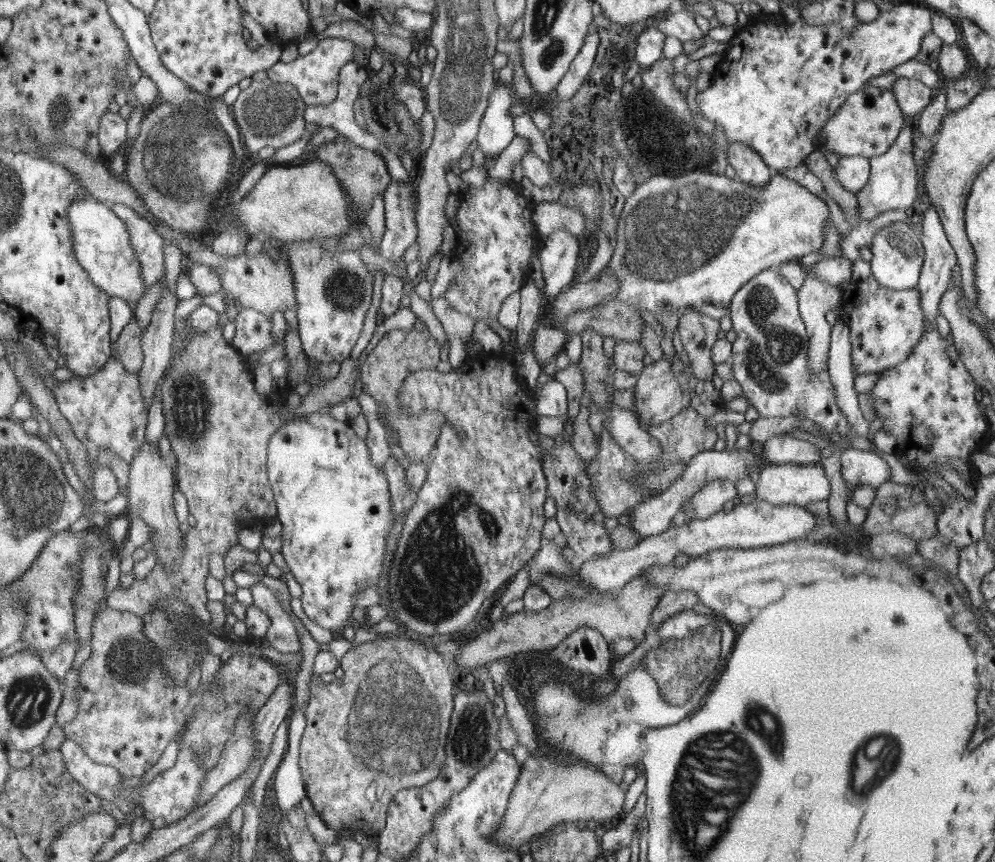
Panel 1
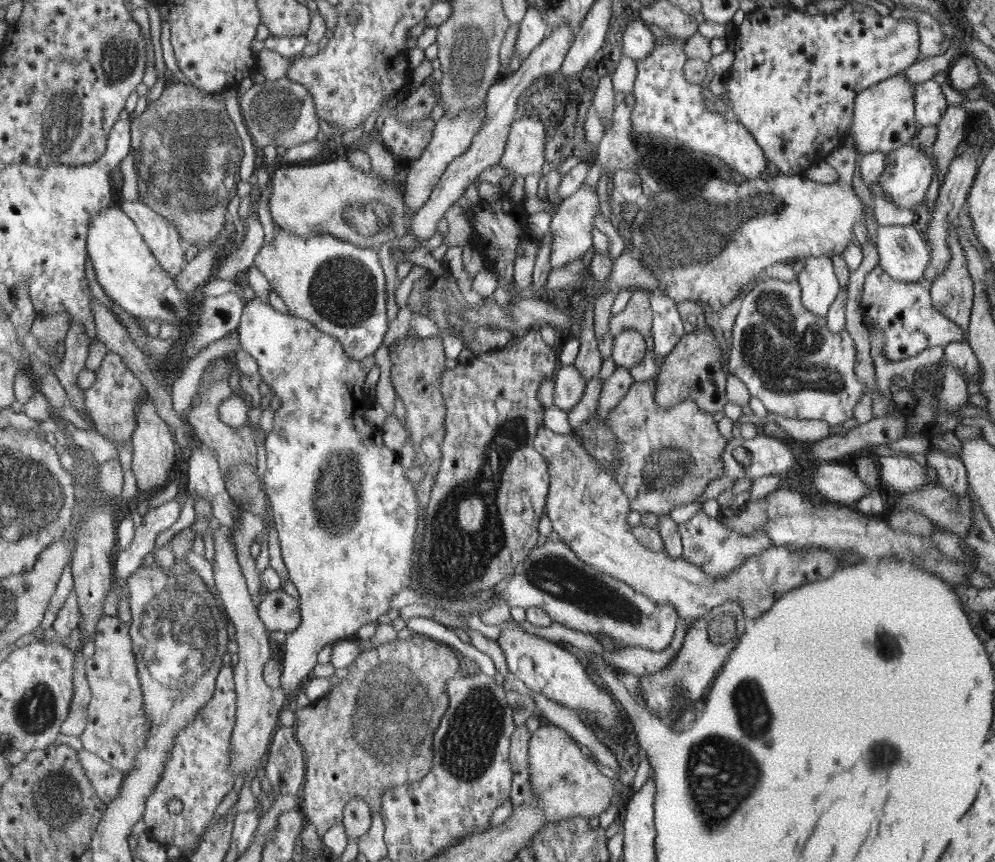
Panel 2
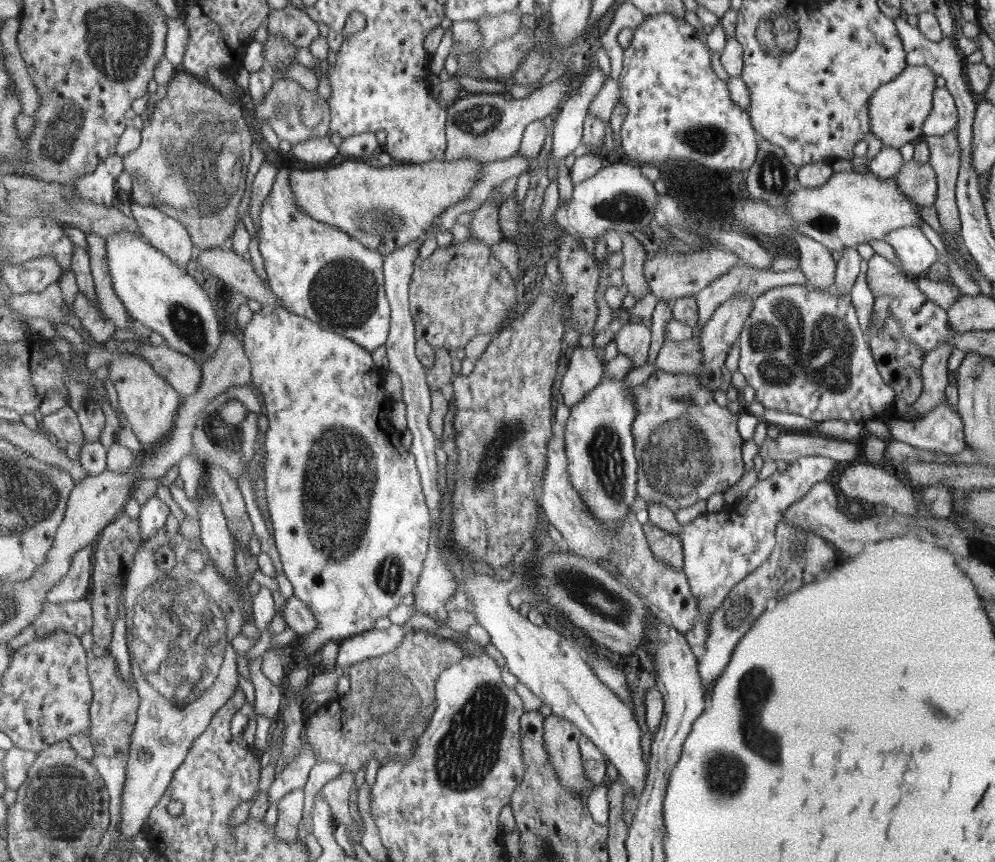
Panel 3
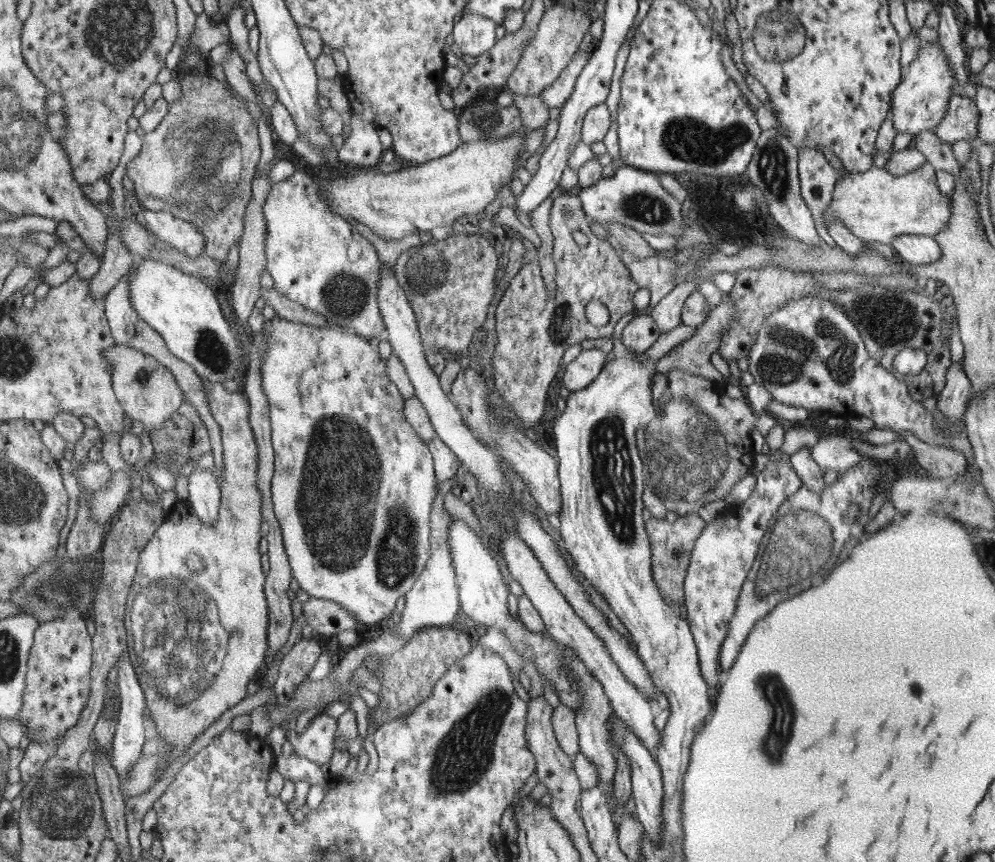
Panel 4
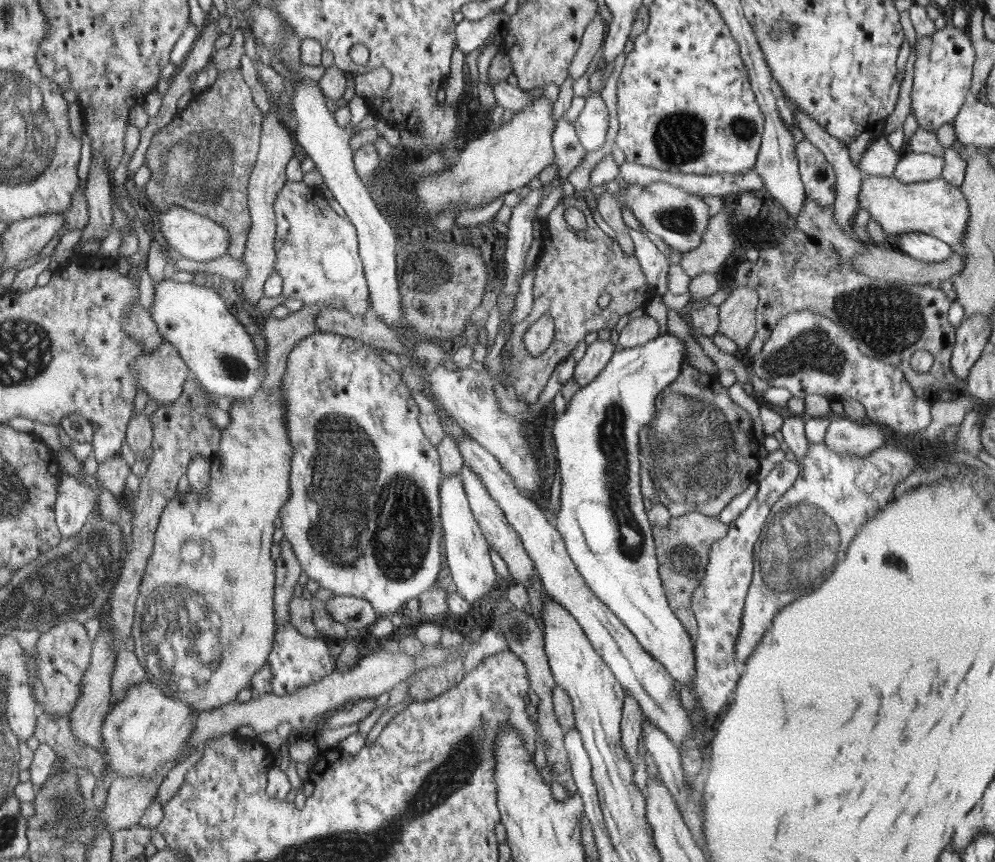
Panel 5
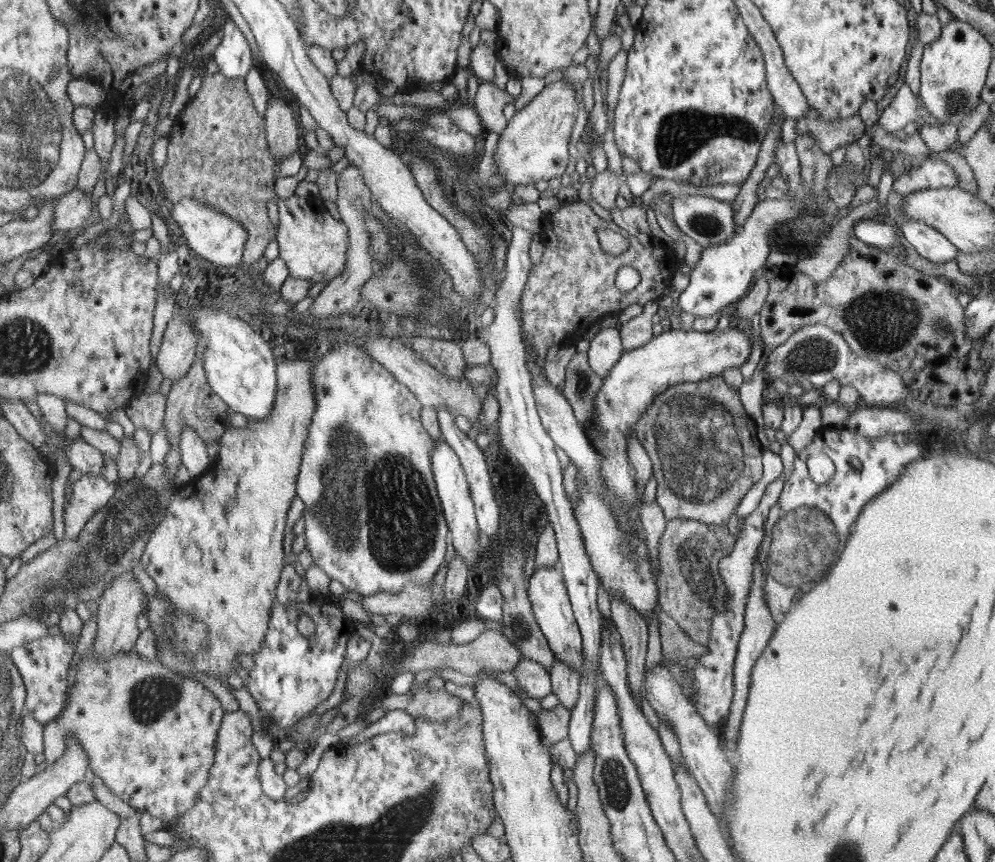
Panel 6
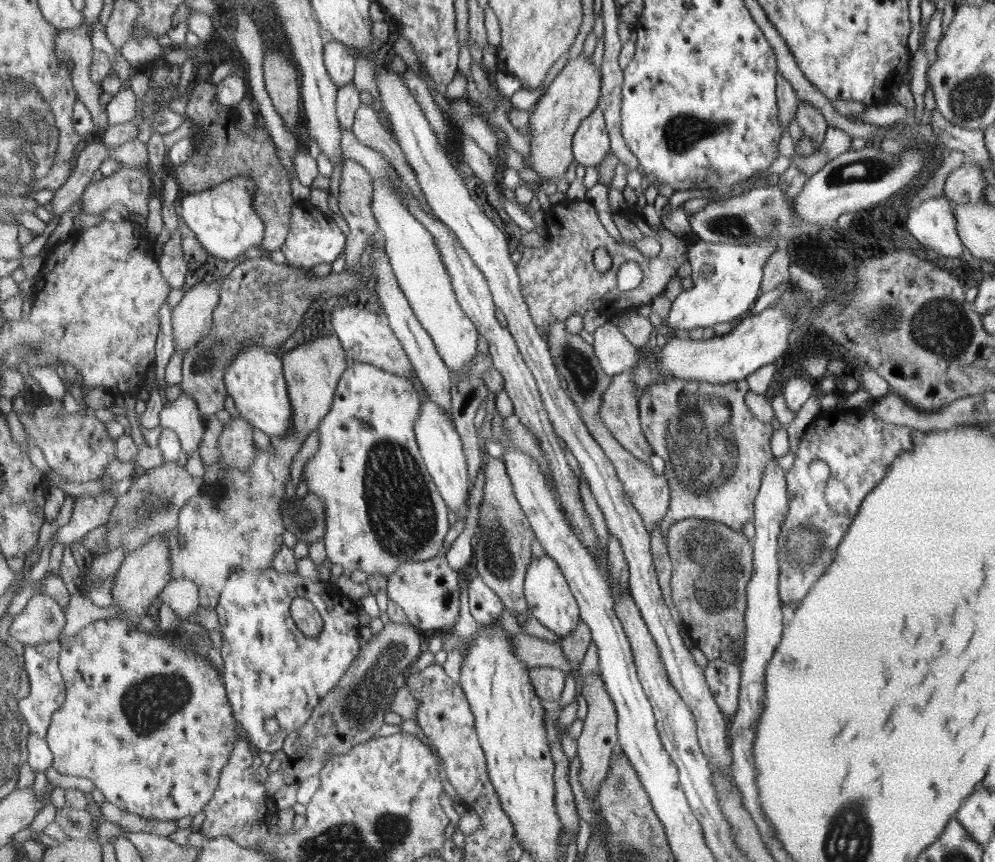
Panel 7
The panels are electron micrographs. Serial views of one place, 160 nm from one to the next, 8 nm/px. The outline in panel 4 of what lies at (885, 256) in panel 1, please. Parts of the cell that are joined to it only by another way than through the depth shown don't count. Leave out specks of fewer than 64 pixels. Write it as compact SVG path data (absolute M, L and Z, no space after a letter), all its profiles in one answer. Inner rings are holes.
M900 235L891 245L899 260L911 267L919 264L932 264L942 256L942 249L934 237L926 235Z

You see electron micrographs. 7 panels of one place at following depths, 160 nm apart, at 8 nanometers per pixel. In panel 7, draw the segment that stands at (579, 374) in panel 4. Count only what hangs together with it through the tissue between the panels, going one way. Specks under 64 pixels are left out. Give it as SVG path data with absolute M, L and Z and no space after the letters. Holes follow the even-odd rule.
M615 319L599 326L594 334L594 352L603 371L609 376L631 370L645 351L635 347L619 329Z

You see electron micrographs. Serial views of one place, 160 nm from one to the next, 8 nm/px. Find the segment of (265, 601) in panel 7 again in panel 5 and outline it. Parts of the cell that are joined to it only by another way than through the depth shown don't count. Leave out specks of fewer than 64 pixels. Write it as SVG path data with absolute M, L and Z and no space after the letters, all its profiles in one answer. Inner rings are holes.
M291 623L280 624L273 653L269 655L268 660L270 671L272 671L272 678L270 678L272 693L279 696L290 695L302 687L322 681L333 674L336 667L327 640L328 638L319 634L312 638L302 637Z

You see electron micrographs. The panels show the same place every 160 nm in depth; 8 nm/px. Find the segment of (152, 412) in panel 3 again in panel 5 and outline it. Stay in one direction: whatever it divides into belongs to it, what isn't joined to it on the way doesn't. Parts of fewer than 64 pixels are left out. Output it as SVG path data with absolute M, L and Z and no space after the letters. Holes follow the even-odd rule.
M166 340L155 351L141 354L133 366L139 388L144 388L150 399L157 400L159 408L180 397L186 376L191 372L178 349Z

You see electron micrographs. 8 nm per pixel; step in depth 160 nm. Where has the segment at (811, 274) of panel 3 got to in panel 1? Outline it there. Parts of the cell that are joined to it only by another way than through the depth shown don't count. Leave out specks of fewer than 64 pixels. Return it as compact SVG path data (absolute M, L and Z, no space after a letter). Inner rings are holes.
M805 276L802 288L797 292L799 313L809 336L809 369L820 374L828 369L830 324L826 321L826 312L832 310L840 300L840 288L816 280L814 276Z

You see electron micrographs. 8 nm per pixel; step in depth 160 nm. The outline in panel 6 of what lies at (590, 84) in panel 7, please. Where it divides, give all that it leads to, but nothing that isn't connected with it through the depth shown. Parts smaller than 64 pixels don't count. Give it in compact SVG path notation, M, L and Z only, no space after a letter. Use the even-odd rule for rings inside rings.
M561 79L546 85L532 101L518 111L509 121L507 127L502 131L498 140L493 160L498 174L503 179L503 186L512 184L535 185L540 180L550 181L552 178L559 178L569 171L572 161L569 156L569 141L571 140L572 127L576 124L576 115L580 110L580 102L576 96L573 82L566 82Z

